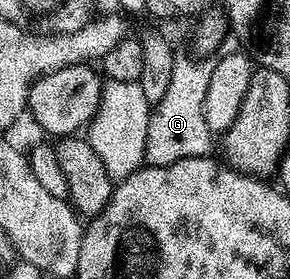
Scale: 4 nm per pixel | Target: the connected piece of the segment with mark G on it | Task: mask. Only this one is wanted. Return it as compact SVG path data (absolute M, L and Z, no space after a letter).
M182 54L175 57L170 86L167 87L166 94L162 95L161 100L151 105L150 122L146 126L145 165L153 168L170 166L191 156L208 156L211 153L214 133L207 128L203 103L216 60L196 59L200 60L190 60Z

